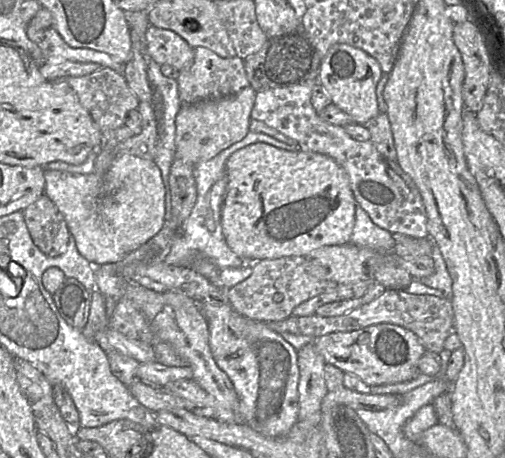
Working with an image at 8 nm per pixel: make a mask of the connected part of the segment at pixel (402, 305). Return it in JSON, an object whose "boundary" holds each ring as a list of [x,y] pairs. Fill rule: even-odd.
{"boundary":[[[385,290],[379,297],[369,303],[364,303],[358,308],[341,316],[332,317],[294,317],[266,323],[279,334],[291,334],[296,336],[311,337],[313,340],[334,332],[358,330],[373,324],[389,323],[401,326],[412,331],[419,338],[423,347],[432,353],[440,353],[444,350],[445,340],[454,333],[454,313],[452,302],[448,297],[434,295],[410,294],[402,290]]]}

